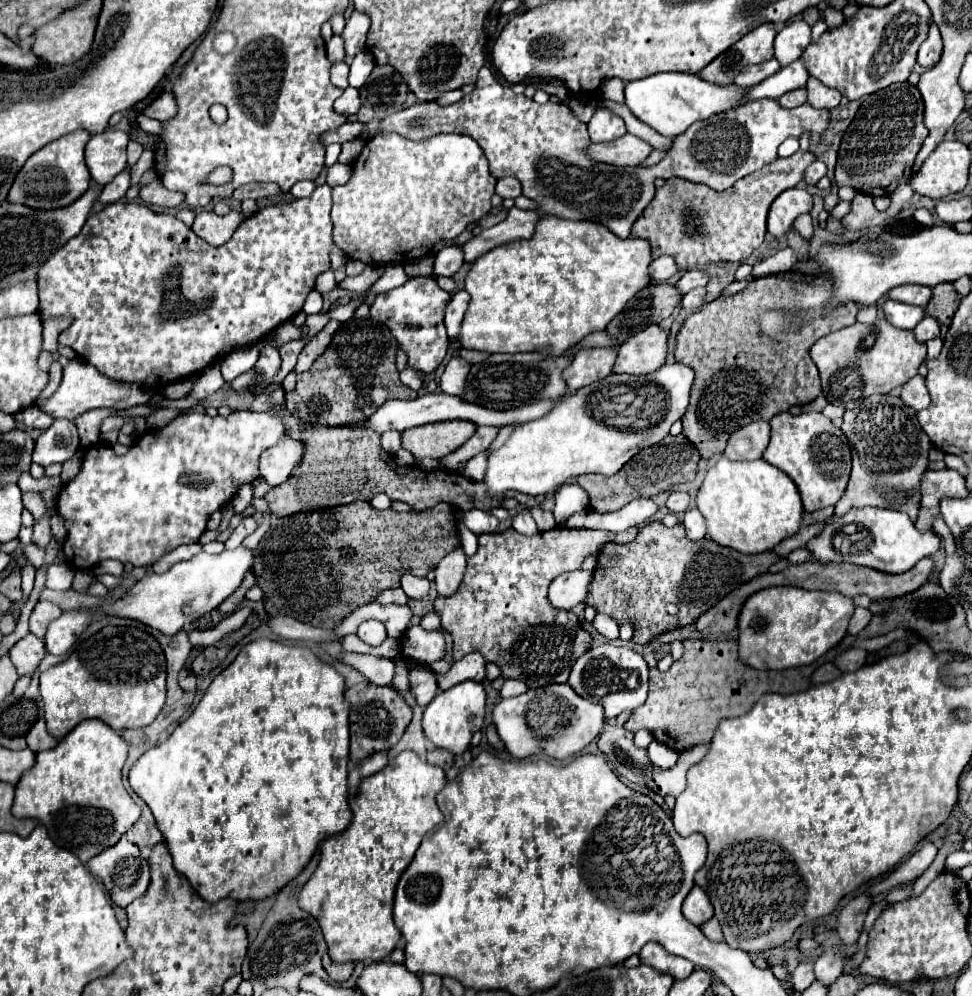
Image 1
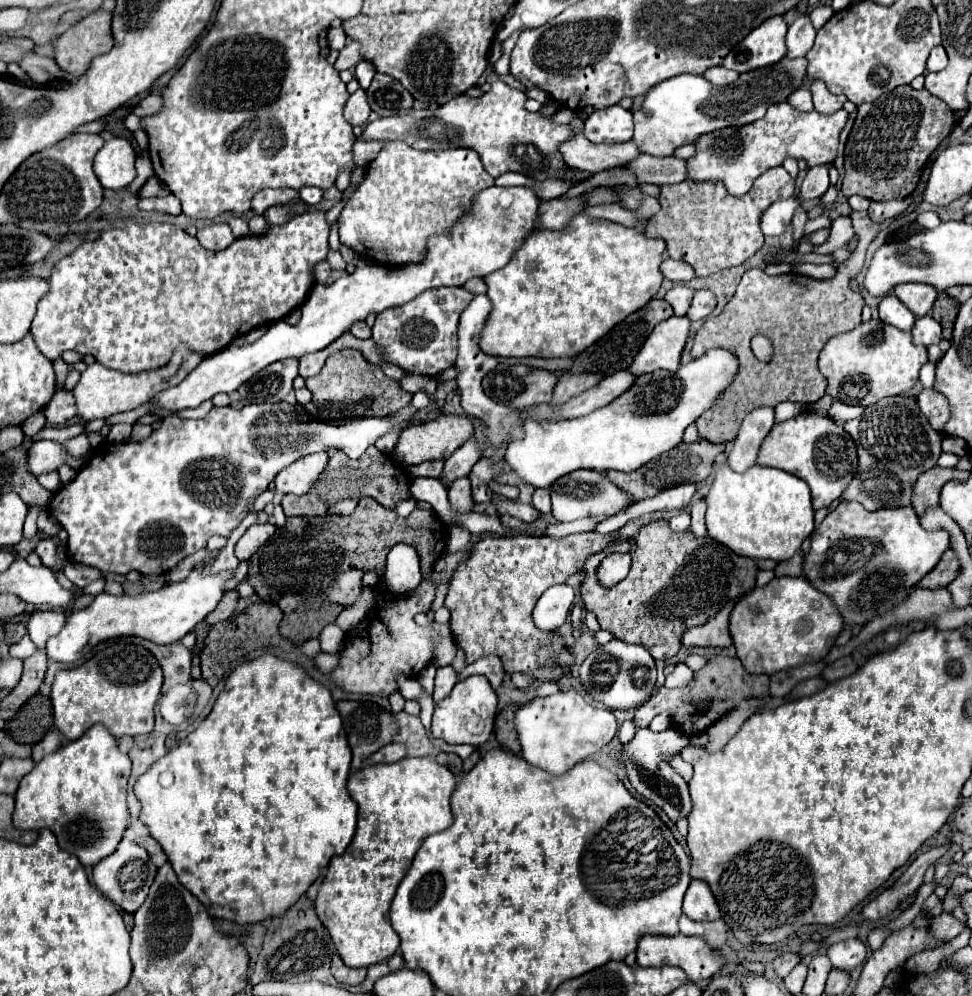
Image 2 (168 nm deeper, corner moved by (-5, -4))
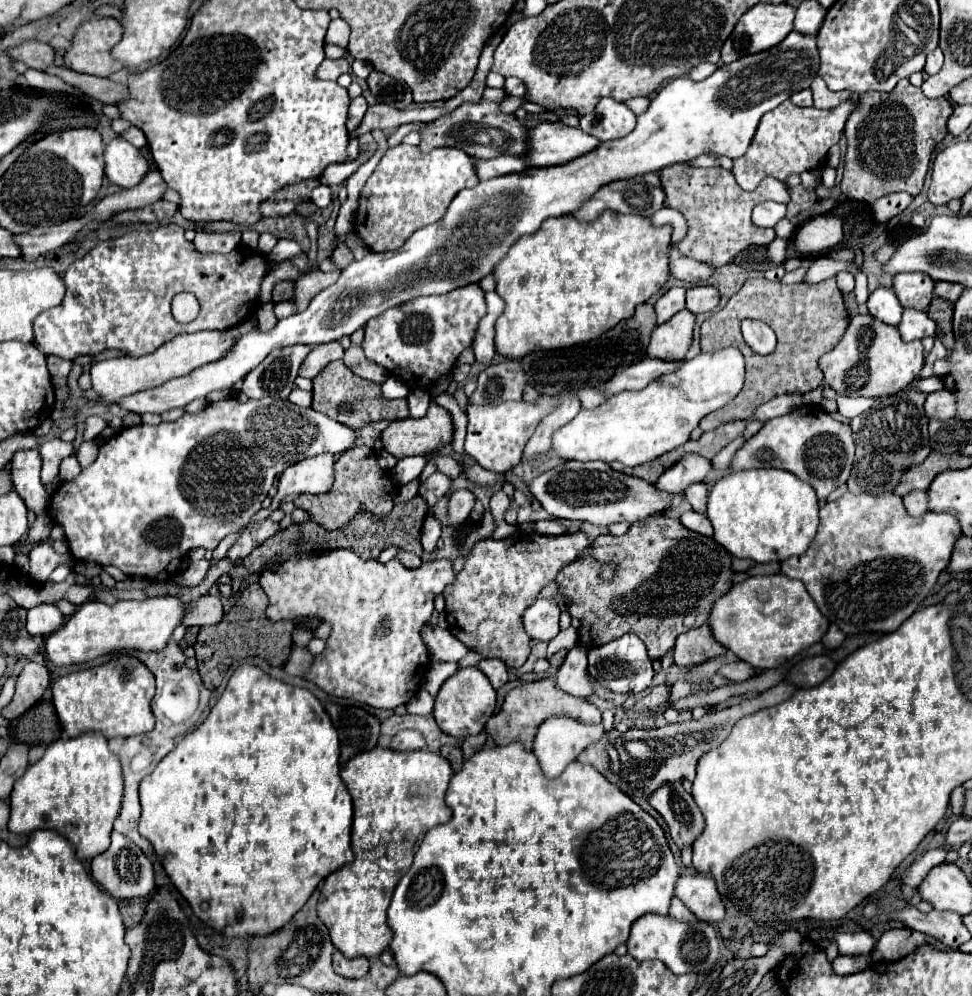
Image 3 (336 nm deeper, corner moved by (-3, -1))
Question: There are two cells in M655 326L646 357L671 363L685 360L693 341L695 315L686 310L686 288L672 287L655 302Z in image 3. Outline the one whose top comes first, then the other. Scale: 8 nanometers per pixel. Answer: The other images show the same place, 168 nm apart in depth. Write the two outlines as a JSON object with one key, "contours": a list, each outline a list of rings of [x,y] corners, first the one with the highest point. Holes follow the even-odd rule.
{"contours":[[[[672,287],[665,294],[659,295],[654,307],[657,325],[667,322],[677,312],[686,309],[686,288]]],[[[684,309],[667,322],[655,326],[647,346],[646,357],[671,363],[685,360],[693,341],[695,320],[695,315]]]]}

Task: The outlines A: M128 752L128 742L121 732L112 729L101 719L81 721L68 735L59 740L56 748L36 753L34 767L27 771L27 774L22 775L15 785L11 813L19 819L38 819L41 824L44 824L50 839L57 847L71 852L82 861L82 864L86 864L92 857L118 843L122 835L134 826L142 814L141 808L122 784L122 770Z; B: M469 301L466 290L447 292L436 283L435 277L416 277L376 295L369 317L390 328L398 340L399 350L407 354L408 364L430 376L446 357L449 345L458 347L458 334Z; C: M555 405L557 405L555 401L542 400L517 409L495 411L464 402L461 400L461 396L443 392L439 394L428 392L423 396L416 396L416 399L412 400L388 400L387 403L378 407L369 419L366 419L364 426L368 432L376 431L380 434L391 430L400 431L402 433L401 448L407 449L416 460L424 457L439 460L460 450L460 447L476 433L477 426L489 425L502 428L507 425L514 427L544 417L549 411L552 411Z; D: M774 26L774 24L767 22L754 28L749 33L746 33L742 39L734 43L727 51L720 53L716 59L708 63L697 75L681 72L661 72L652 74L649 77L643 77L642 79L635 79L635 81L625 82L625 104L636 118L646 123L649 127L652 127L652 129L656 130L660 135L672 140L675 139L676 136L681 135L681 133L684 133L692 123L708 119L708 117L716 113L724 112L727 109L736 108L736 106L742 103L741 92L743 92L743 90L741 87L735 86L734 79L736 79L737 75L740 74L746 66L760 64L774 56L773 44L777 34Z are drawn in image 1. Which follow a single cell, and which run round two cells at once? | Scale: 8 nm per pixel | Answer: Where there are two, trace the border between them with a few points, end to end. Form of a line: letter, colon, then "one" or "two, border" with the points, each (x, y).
A: one
B: two, border (452, 293), (444, 308), (443, 316), (446, 334), (451, 343)
C: two, border (477, 425), (471, 420), (464, 419), (437, 420), (435, 422), (419, 424), (401, 432)
D: two, border (697, 75), (703, 80), (717, 85), (733, 84)

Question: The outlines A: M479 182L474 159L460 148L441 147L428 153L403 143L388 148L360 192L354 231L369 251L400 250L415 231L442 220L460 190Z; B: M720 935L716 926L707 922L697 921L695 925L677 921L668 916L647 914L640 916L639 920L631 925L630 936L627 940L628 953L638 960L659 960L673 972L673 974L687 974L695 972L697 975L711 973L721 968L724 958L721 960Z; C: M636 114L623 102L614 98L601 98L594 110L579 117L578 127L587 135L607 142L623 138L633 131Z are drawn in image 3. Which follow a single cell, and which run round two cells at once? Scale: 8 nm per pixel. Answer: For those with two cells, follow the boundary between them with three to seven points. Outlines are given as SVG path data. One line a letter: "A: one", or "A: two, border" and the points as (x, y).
A: one
B: one
C: one

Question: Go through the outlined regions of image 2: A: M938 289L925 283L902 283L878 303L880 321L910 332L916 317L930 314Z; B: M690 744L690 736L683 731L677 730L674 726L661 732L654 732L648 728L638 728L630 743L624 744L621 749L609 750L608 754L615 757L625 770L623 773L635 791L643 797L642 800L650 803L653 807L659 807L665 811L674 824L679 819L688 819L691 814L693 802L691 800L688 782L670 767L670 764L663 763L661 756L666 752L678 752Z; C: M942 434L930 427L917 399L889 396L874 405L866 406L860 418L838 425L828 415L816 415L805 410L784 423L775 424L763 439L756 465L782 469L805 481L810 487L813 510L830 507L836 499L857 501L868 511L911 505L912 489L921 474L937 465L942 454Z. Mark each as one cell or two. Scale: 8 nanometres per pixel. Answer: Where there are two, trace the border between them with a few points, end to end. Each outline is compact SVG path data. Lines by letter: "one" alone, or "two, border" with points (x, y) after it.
A: two, border (891, 292), (904, 304), (916, 316)
B: one
C: two, border (843, 425), (844, 431), (852, 439), (856, 448), (857, 465), (852, 478), (840, 497)

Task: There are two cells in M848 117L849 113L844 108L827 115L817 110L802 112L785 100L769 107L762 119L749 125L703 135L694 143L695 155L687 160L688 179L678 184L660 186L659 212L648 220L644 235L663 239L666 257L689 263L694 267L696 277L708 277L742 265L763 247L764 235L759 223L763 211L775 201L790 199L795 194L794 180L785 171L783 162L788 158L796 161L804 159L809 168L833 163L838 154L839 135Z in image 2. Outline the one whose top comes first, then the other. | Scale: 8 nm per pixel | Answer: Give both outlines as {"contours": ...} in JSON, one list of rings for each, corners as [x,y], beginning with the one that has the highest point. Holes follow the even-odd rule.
{"contours":[[[[782,101],[772,107],[762,119],[758,119],[749,125],[738,128],[726,128],[703,135],[694,143],[696,152],[693,157],[687,160],[688,178],[693,181],[721,181],[725,184],[727,192],[733,196],[742,196],[747,194],[754,182],[762,173],[768,169],[774,169],[782,166],[788,158],[804,159],[809,168],[815,165],[831,164],[835,161],[838,154],[839,135],[845,127],[849,113],[844,108],[831,114],[821,114],[817,110],[811,112],[802,112],[792,107],[788,101]]],[[[783,166],[768,169],[754,182],[750,191],[742,196],[733,196],[727,192],[721,181],[693,181],[687,179],[681,183],[660,186],[658,197],[660,208],[648,220],[644,235],[651,238],[660,238],[666,244],[666,257],[689,263],[694,267],[696,277],[708,277],[718,271],[742,265],[763,247],[764,235],[760,229],[759,220],[763,211],[783,198],[790,199],[795,194],[794,180],[785,171]]]]}

